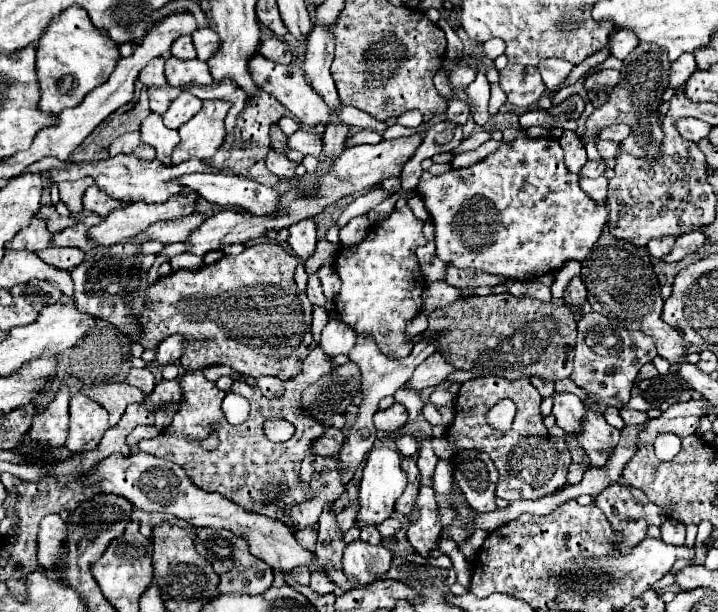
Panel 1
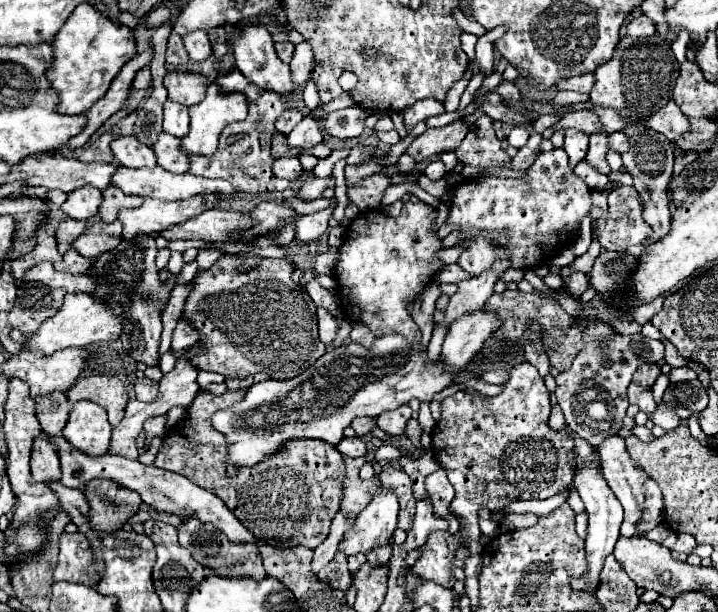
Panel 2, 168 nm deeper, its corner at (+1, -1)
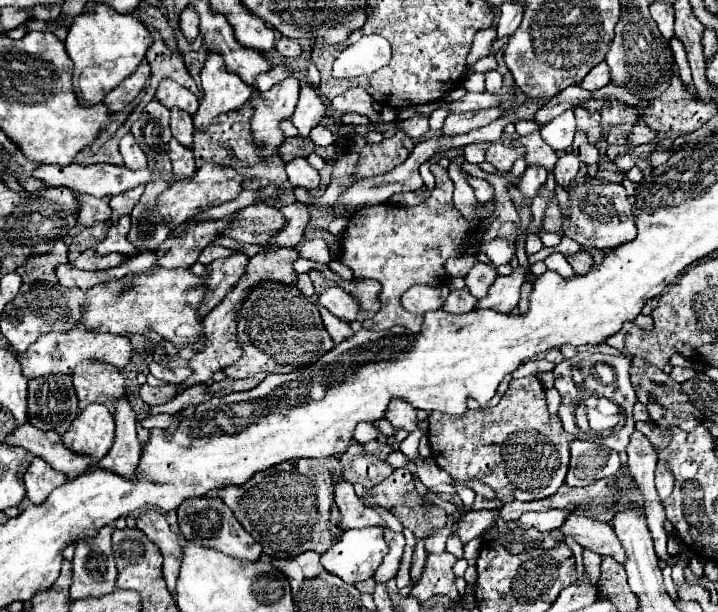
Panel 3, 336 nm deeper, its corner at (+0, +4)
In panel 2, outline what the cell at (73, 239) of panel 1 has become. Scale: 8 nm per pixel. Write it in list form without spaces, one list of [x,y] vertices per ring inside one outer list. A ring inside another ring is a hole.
[[[115,220],[111,224],[97,222],[93,228],[87,228],[87,232],[73,242],[73,248],[85,256],[95,258],[97,254],[113,250],[121,242],[121,222]]]

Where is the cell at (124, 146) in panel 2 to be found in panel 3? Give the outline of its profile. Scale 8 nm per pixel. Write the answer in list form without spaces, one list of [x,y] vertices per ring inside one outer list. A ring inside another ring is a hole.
[[[128,133],[128,135],[122,137],[122,141],[120,141],[120,153],[122,153],[124,165],[128,169],[142,169],[142,167],[146,167],[146,155],[138,147],[138,143],[134,141],[132,133]]]

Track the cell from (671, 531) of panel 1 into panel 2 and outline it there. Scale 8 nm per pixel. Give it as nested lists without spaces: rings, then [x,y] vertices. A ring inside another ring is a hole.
[[[673,532],[673,534],[669,534],[663,540],[663,546],[667,546],[673,552],[685,552],[685,554],[689,554],[695,548],[695,540],[689,534],[675,534]]]

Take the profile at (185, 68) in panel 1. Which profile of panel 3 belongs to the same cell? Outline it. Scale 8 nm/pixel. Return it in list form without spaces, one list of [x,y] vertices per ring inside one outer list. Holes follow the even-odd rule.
[[[162,79],[162,81],[160,81],[160,87],[158,87],[158,91],[156,91],[156,97],[158,97],[158,101],[162,101],[168,109],[178,107],[178,109],[184,109],[184,111],[188,111],[188,113],[194,113],[194,111],[198,109],[198,97],[196,97],[190,89],[178,85],[178,83],[172,81],[172,79]]]

